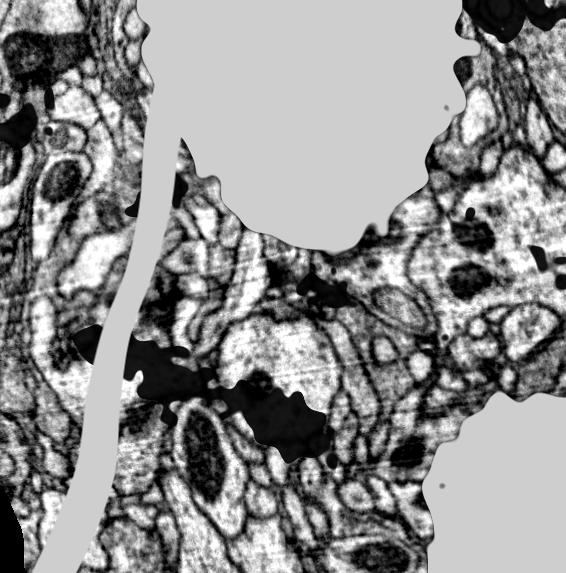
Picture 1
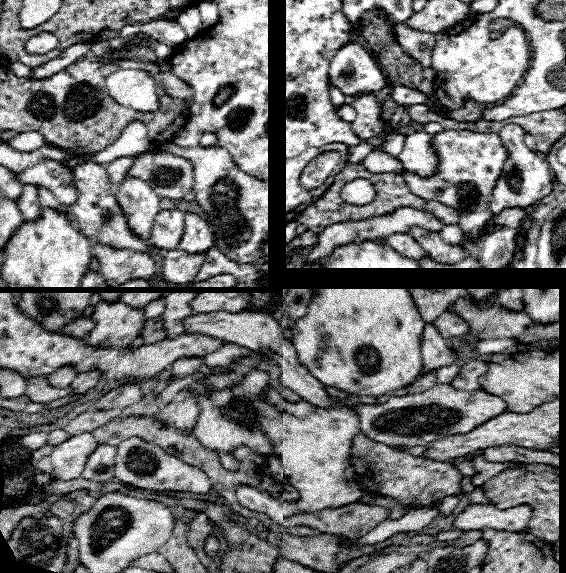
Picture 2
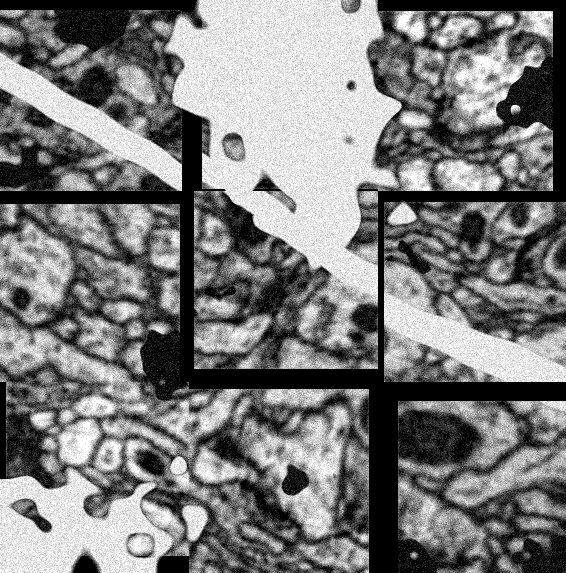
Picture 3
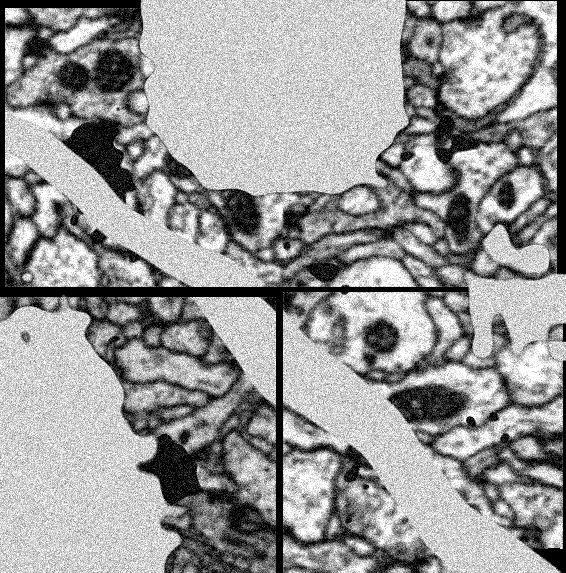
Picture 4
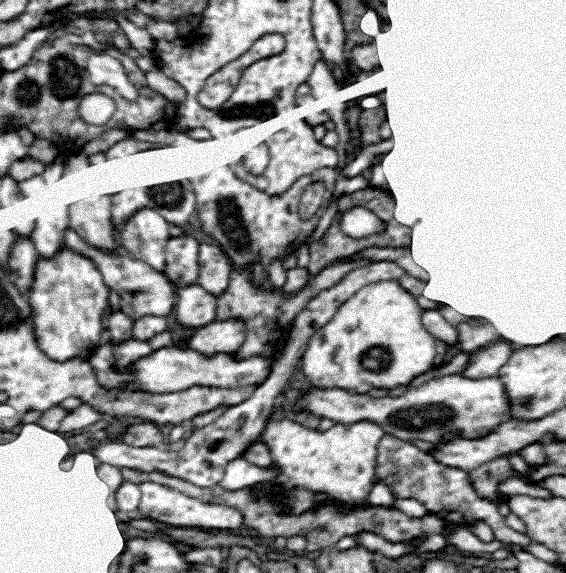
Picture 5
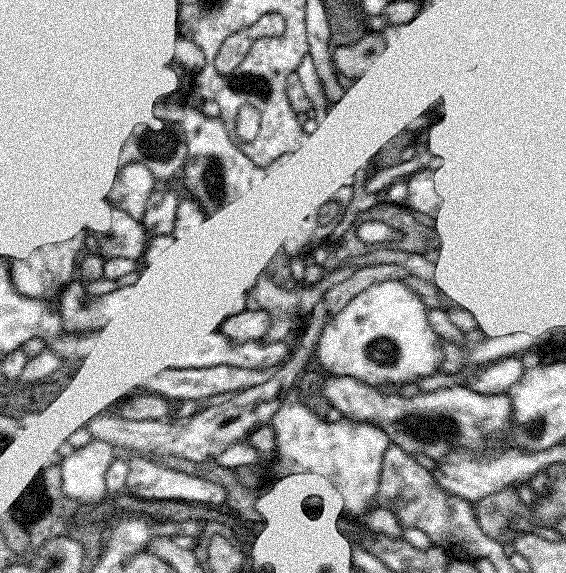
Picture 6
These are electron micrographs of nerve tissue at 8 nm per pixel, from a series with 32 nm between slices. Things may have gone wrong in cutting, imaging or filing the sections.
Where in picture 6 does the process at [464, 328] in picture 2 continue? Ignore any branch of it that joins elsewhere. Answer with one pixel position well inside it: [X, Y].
[462, 319]

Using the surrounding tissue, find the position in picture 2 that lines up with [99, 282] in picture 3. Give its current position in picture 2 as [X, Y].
[109, 273]

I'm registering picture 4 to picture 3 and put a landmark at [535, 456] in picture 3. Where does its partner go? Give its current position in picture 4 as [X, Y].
[529, 412]

